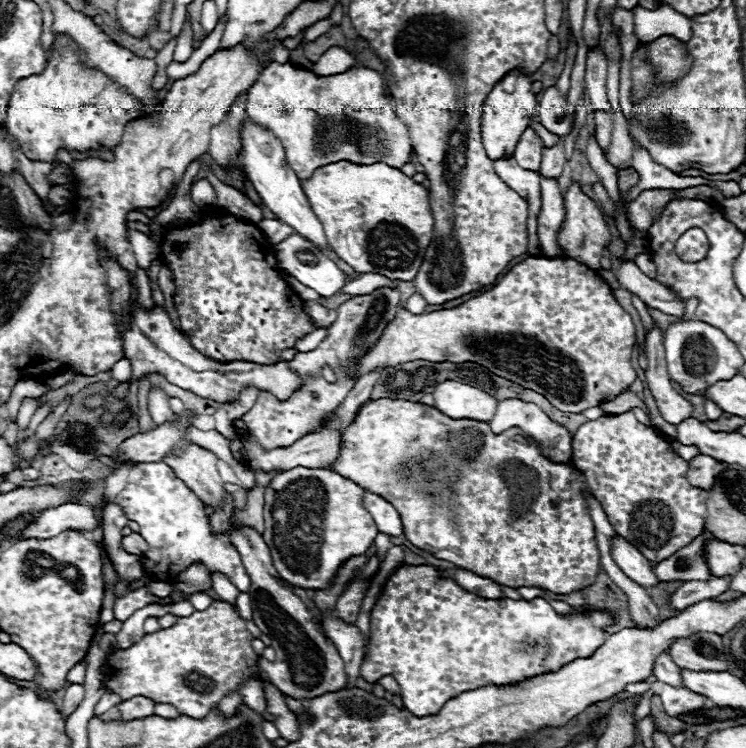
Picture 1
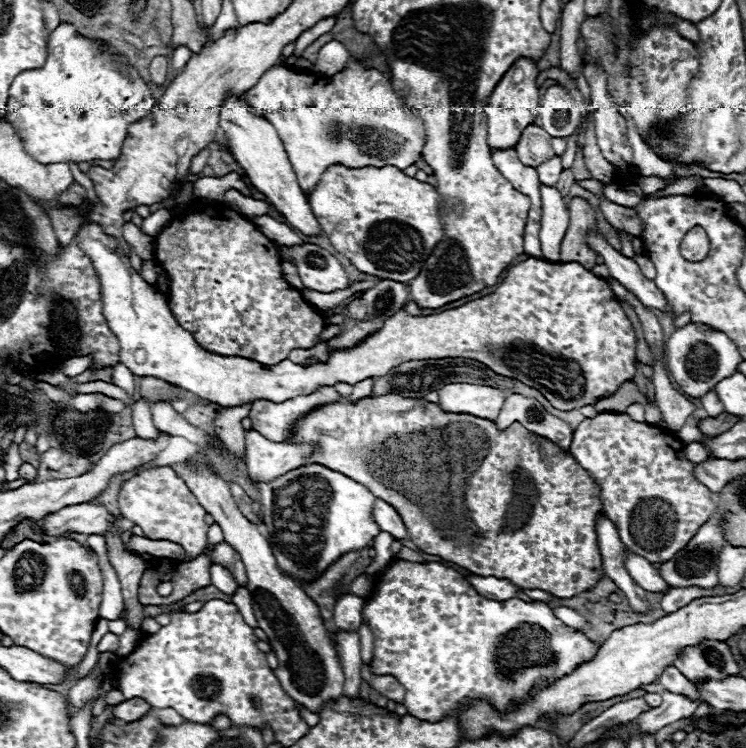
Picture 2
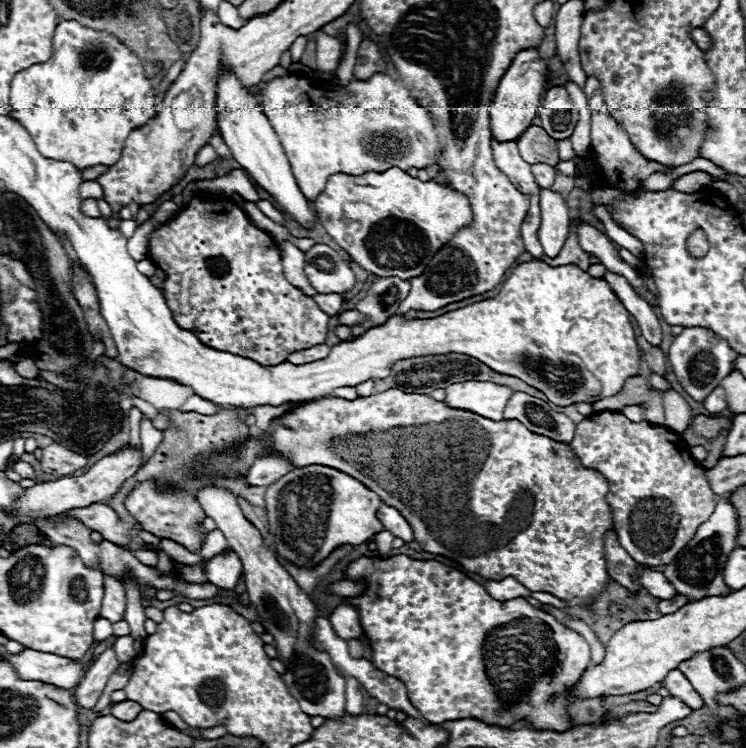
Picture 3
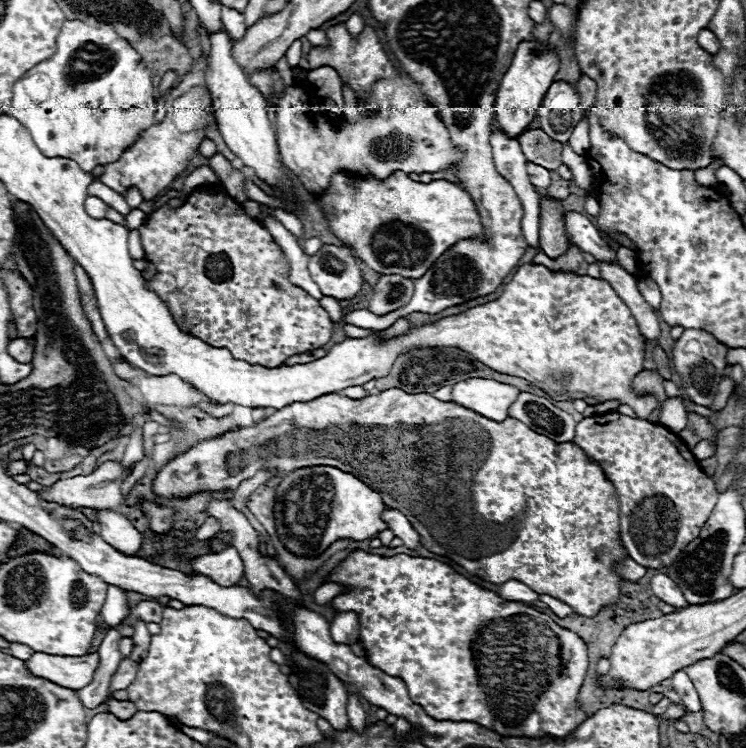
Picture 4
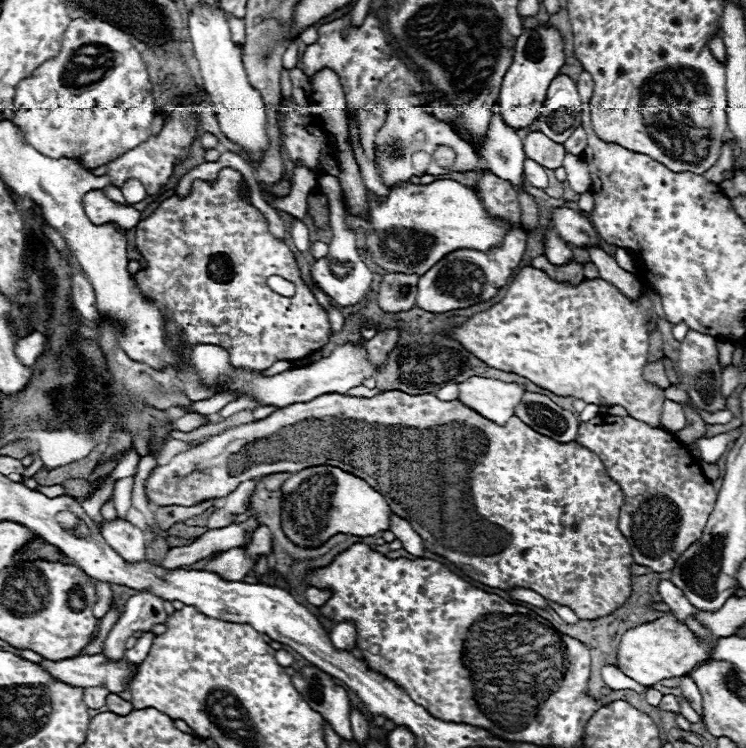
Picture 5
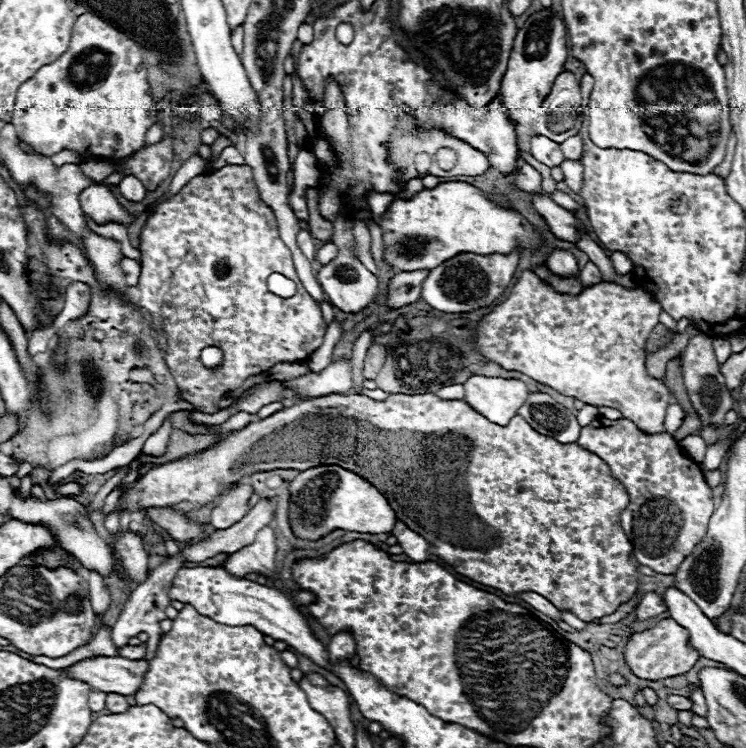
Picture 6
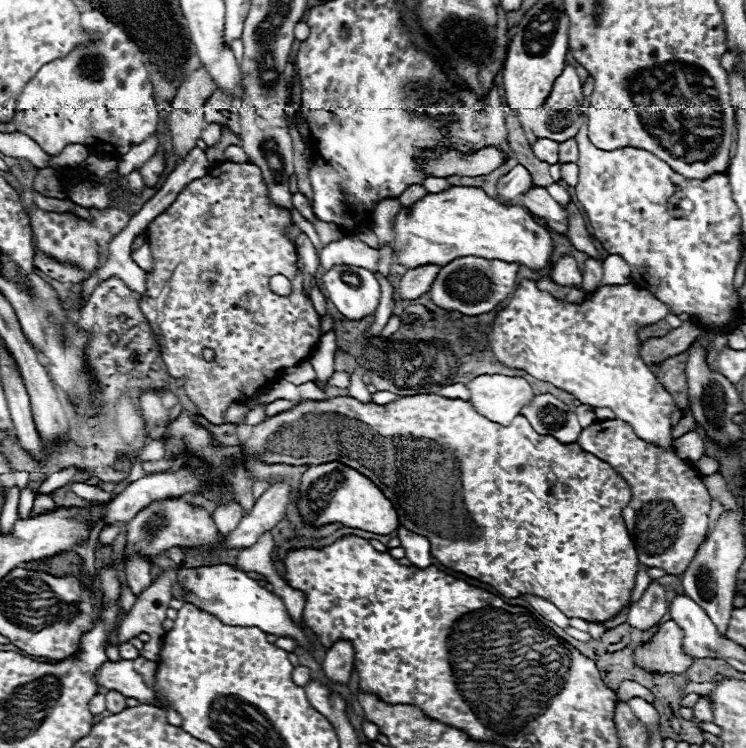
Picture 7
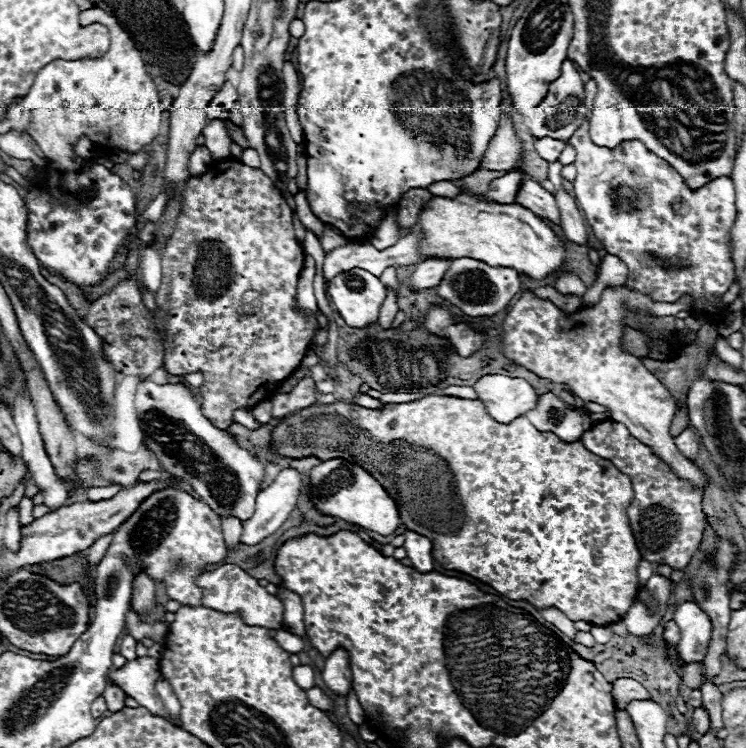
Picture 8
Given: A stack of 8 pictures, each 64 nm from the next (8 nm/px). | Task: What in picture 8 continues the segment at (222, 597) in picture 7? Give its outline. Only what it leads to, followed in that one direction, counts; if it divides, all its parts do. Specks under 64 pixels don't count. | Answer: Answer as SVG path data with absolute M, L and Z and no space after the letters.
M222 564L214 570L206 570L196 578L196 586L202 590L202 606L212 608L222 614L240 612L248 626L262 626L268 630L284 630L284 606L282 602L268 594L256 578L248 576L242 568L234 564Z

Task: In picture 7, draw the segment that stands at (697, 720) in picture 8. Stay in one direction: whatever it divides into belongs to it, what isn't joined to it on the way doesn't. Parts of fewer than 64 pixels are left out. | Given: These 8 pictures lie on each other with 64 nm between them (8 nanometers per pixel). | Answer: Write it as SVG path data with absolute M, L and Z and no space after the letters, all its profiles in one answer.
M704 696L698 698L698 702L696 702L696 706L692 710L694 710L694 718L696 720L712 722L712 710L710 710L710 704L708 704L708 700Z

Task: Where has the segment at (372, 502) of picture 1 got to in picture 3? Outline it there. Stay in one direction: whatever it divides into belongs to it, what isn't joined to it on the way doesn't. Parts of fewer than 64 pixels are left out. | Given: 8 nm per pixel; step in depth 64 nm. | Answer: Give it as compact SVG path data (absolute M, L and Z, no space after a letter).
M382 504L382 506L380 506L380 512L376 512L376 516L378 516L378 520L382 522L384 530L390 530L396 538L402 538L404 542L414 540L410 524L404 520L404 516L402 516L396 508Z

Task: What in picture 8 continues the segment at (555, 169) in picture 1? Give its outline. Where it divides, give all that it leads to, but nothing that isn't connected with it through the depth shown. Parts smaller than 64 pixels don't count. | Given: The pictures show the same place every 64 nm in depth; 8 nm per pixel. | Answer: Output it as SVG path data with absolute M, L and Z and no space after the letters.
M520 170L508 172L502 178L496 178L490 182L490 190L484 194L484 198L498 204L512 204L516 200L516 192L522 186L522 180L524 180L524 174Z

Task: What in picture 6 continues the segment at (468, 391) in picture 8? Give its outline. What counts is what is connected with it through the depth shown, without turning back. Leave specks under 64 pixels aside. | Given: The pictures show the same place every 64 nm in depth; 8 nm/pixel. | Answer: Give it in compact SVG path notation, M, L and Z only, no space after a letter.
M450 384L450 386L444 386L436 392L442 400L462 400L464 398L464 390L460 384Z

